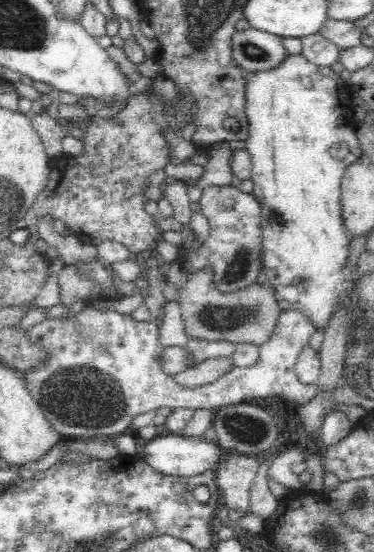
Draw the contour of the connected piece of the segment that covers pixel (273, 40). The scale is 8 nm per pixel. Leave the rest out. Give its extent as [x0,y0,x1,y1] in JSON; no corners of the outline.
[232,27,289,74]

